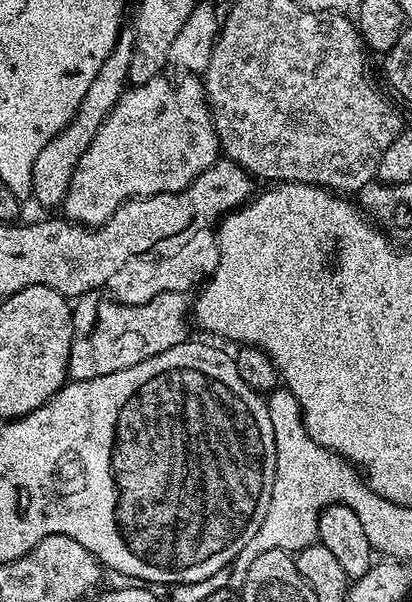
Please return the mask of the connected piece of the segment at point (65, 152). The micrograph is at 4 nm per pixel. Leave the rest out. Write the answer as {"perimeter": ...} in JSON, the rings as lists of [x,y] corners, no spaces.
{"perimeter":[[[125,27],[122,28],[115,47],[111,47],[111,55],[107,55],[103,67],[99,67],[99,75],[95,75],[91,88],[87,90],[87,95],[83,95],[83,103],[79,103],[77,114],[69,120],[67,128],[59,131],[59,135],[55,139],[51,139],[51,143],[47,143],[47,147],[43,147],[43,151],[39,151],[31,170],[31,194],[33,193],[34,199],[39,204],[60,206],[64,202],[71,183],[71,175],[75,171],[83,151],[87,149],[91,139],[99,131],[99,127],[111,111],[111,107],[115,107],[115,103],[129,85],[131,51],[135,51],[135,35],[132,28]]]}

